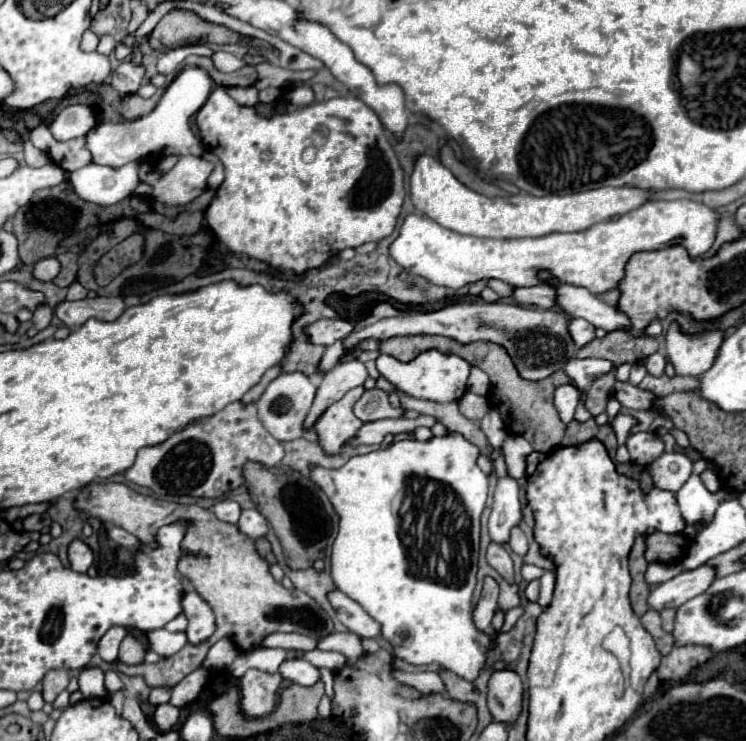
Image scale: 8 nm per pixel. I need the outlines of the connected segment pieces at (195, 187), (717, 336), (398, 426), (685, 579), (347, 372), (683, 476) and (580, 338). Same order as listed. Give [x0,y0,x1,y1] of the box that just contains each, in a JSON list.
[[139,155,213,205],[665,323,723,375],[351,417,437,445],[647,565,715,611],[305,359,369,427],[649,453,693,491],[569,319,595,347]]

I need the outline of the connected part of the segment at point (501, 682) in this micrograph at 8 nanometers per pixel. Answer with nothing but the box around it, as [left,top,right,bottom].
[487,669,521,723]

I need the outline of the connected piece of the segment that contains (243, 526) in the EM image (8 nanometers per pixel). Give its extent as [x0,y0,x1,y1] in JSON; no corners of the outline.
[237,509,267,539]

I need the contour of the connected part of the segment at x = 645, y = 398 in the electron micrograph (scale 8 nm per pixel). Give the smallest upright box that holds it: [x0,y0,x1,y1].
[611,381,655,409]

